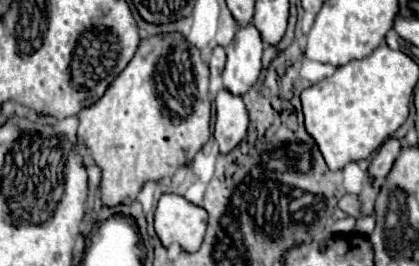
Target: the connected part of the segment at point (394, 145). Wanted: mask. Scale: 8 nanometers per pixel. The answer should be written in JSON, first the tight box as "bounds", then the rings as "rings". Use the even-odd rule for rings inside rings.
{"bounds":[369,138,403,182],"rings":[[[389,138],[389,140],[379,148],[377,156],[373,158],[373,162],[371,162],[371,166],[369,166],[369,174],[373,176],[373,180],[381,182],[381,180],[389,174],[389,170],[393,168],[393,164],[395,164],[401,148],[403,148],[403,146],[401,146],[401,140],[397,140],[397,138]]]}

